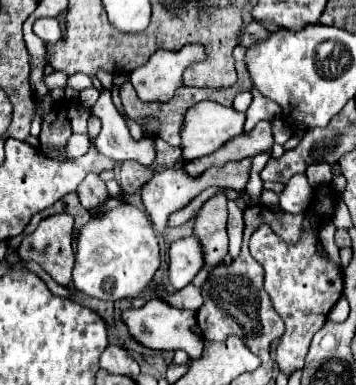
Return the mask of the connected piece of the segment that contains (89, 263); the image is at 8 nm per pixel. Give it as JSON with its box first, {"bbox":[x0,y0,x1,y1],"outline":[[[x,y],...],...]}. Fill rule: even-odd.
{"bbox":[73,204,161,302],"outline":[[[131,204],[117,206],[91,218],[77,240],[77,264],[73,270],[73,286],[93,298],[115,302],[135,298],[153,280],[161,264],[159,240],[147,214]]]}

